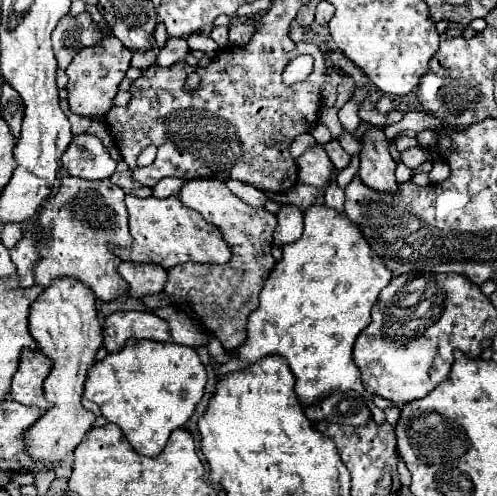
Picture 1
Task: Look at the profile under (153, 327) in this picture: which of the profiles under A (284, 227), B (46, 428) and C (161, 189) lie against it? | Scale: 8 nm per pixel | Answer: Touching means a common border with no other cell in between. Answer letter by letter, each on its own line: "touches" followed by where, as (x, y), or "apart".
A: apart
B: touches (102, 331)
C: apart

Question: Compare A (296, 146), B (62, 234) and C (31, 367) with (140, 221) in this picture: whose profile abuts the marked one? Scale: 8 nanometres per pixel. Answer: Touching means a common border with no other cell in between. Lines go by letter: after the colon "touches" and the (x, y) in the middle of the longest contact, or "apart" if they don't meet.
A: apart
B: touches (128, 227)
C: apart

